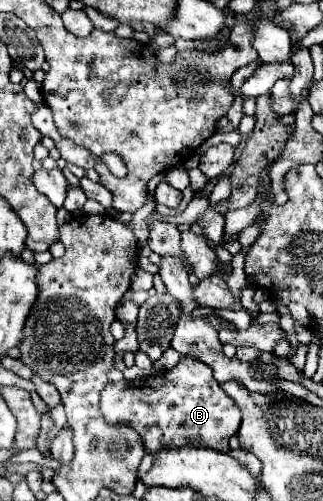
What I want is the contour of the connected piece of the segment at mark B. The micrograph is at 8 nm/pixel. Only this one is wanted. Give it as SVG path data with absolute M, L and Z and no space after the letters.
M182 357L173 369L157 377L105 385L105 389L101 391L99 409L107 423L119 419L133 427L141 435L145 449L159 449L159 445L193 443L199 447L215 449L219 453L227 453L229 439L241 425L239 407L219 387L211 367L191 357Z

